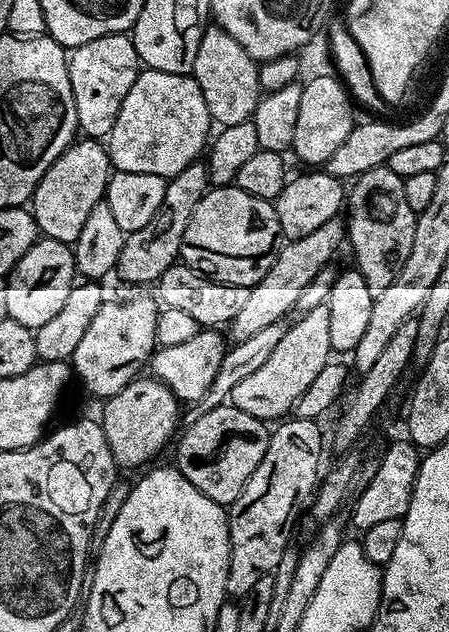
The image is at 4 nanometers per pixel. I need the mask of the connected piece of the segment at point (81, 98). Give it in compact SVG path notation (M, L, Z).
M115 32L94 42L71 49L67 65L72 91L72 108L76 112L75 127L80 128L85 137L106 138L111 134L122 101L130 94L130 86L138 79L142 65L138 50L134 50L131 35Z

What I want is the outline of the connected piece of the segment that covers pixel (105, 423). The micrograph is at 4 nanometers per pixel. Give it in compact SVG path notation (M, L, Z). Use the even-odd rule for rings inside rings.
M147 379L131 380L126 387L118 390L118 394L107 397L103 401L104 413L99 413L98 416L106 434L106 442L110 446L110 454L114 454L117 465L121 469L140 467L143 469L151 465L153 463L151 460L168 443L169 445L173 443L182 424L181 401L177 400L176 395L160 380ZM176 427L178 427L177 432ZM172 435L174 435L173 440ZM143 464L148 465L143 466Z

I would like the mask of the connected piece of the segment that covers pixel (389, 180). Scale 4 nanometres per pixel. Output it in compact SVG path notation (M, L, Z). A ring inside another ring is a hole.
M387 166L366 170L355 177L353 184L356 185L346 196L346 240L349 245L352 243L352 252L356 255L355 267L362 278L366 278L366 287L374 297L394 282L406 258L410 258L418 214L410 210L406 202L404 177L394 174L394 170Z

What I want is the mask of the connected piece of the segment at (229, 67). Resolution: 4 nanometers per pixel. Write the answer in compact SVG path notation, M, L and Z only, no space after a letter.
M219 26L205 27L202 38L198 42L198 54L194 54L194 66L190 75L198 82L202 90L202 98L206 98L208 114L217 125L234 126L251 121L262 95L260 69L257 61L252 60L250 54L246 54L246 50L242 50L242 46L238 46L236 39L232 38L226 30Z

